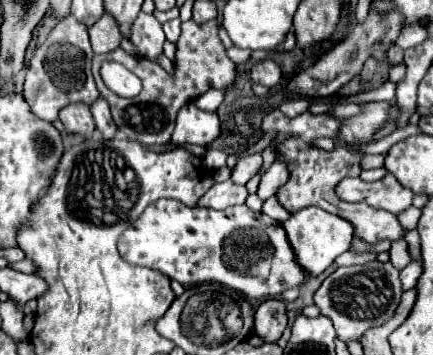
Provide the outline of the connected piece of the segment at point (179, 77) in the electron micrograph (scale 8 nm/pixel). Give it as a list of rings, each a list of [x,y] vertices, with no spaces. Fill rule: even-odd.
[[[189,20],[189,22],[181,24],[181,30],[183,30],[183,34],[177,42],[173,76],[169,76],[159,64],[151,64],[149,60],[141,60],[141,56],[127,54],[123,48],[117,48],[109,54],[93,58],[93,76],[97,82],[97,90],[99,90],[101,98],[105,98],[109,102],[113,122],[117,124],[119,132],[123,136],[127,136],[129,140],[137,140],[145,146],[167,144],[171,140],[171,134],[175,128],[175,116],[183,104],[195,100],[199,94],[204,94],[209,88],[227,88],[235,80],[235,64],[231,62],[223,42],[219,40],[217,20],[211,20],[205,24],[195,24]],[[107,60],[115,60],[115,62],[123,64],[127,70],[131,70],[143,82],[143,90],[135,98],[115,96],[103,84],[103,80],[99,76],[99,68]]]

